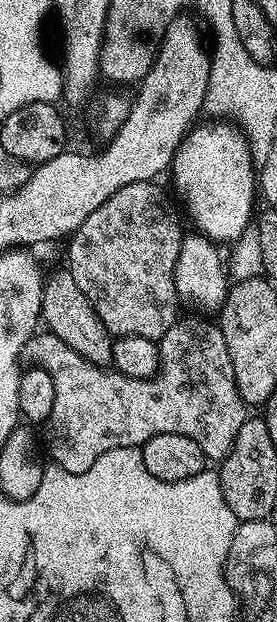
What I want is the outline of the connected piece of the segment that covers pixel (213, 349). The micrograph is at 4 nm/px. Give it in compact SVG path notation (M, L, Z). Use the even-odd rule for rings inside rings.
M183 315L171 324L163 337L158 338L157 344L159 356L155 376L127 377L87 361L50 331L36 332L24 343L22 360L27 360L28 366L46 371L55 384L53 411L45 425L51 428L47 433L47 453L58 468L78 473L88 469L98 457L105 455L105 451L141 447L162 433L189 435L211 463L222 463L229 455L237 431L241 431L241 423L248 419L249 407L237 391L229 347L225 347L225 335L218 324L203 315Z

